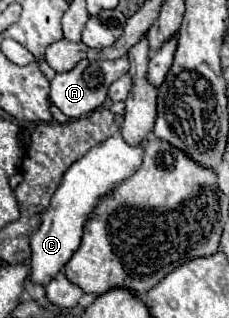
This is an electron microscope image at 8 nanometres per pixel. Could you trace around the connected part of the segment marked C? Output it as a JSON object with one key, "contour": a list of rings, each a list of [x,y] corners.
{"contour":[[[111,136],[103,144],[91,148],[81,160],[77,160],[67,174],[63,176],[61,186],[51,198],[49,208],[43,212],[41,226],[31,234],[29,246],[31,246],[31,266],[29,266],[29,278],[31,282],[45,286],[53,280],[53,276],[69,262],[69,258],[79,248],[81,236],[83,236],[83,224],[91,216],[91,210],[95,208],[97,200],[107,194],[115,184],[129,178],[143,160],[143,148],[141,146],[127,146],[121,136]]]}

